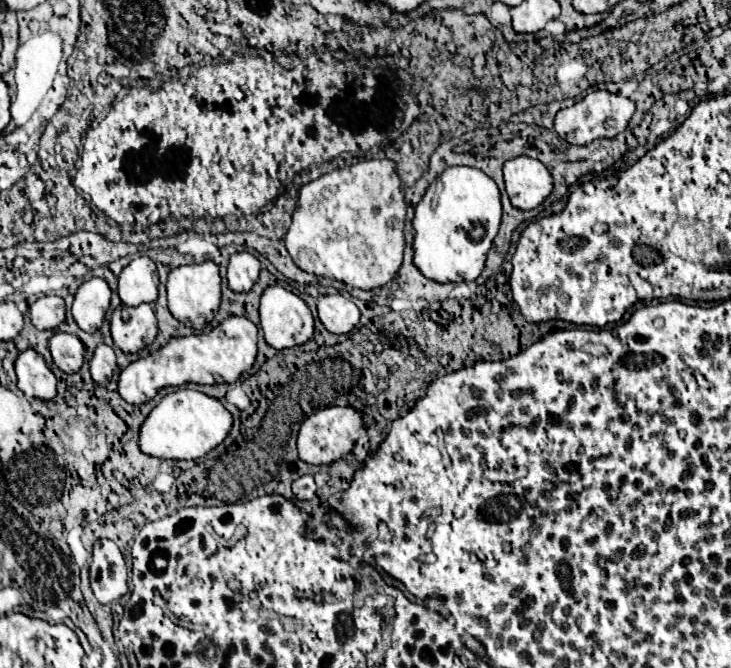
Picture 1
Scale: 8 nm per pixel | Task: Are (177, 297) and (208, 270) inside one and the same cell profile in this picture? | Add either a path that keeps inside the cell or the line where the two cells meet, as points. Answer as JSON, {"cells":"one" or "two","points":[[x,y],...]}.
{"cells":"one","points":[[195,287]]}

